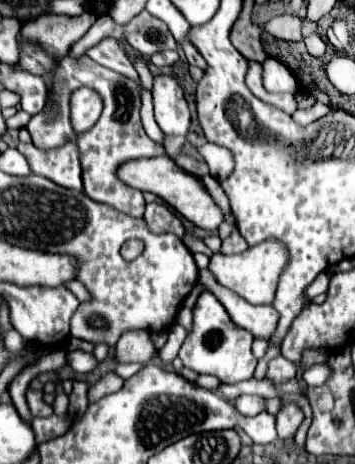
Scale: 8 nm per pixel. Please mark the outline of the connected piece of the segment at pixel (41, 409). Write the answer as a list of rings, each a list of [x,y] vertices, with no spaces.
[[[28,391],[26,399],[28,399],[28,407],[34,417],[49,417],[53,414],[52,406],[43,401],[42,391]]]

